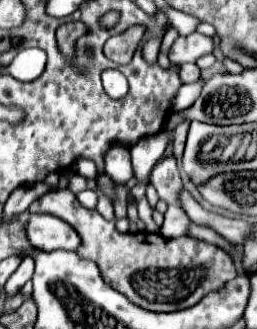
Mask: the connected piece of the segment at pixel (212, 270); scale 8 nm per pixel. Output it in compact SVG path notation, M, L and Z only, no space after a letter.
M58 189L44 193L36 199L36 203L30 205L30 211L48 211L50 215L60 217L62 221L68 221L80 235L80 245L76 253L84 259L90 259L98 265L102 277L106 279L108 285L112 285L118 293L128 297L130 303L146 309L146 311L156 311L156 313L172 313L172 311L182 311L188 307L194 307L206 293L222 289L230 279L238 275L238 269L232 261L232 257L226 251L220 251L220 247L212 247L210 243L196 241L196 239L164 239L158 233L118 233L114 227L114 221L106 221L96 209L86 209L76 201L76 195L70 193L68 189Z

